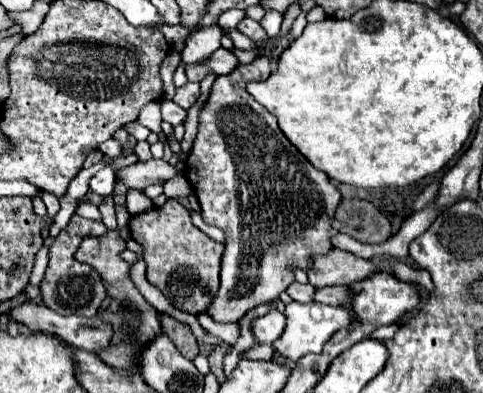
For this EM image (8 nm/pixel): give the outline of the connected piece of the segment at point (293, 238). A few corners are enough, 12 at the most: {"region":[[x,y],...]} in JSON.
{"region":[[214,80],[186,178],[226,234],[206,310],[240,322],[332,250],[340,192],[250,94]]}

